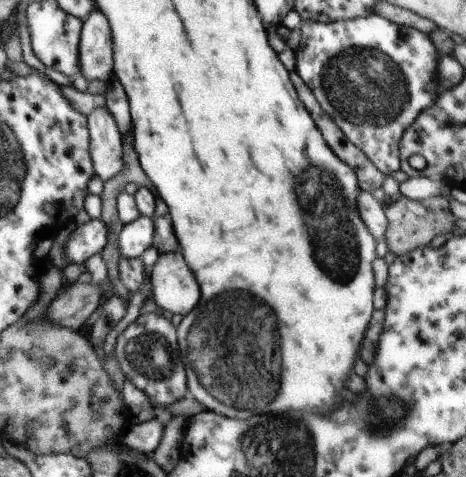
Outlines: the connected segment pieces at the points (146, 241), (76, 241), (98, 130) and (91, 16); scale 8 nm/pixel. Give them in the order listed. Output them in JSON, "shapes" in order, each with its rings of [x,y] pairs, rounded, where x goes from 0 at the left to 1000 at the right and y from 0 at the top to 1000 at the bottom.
{"shapes":[[[[298,451],[264,472],[253,491],[253,526],[268,541],[300,539],[326,509],[330,474],[322,455]]],[[[212,457],[191,459],[182,470],[163,474],[137,520],[146,553],[174,556],[191,537],[215,530],[234,507],[232,497],[234,482]]],[[[232,231],[195,235],[195,340],[204,344],[202,369],[219,379],[247,369],[262,350],[260,281]]],[[[200,17],[176,44],[167,117],[185,168],[215,166],[240,147],[240,84],[230,40]]]]}

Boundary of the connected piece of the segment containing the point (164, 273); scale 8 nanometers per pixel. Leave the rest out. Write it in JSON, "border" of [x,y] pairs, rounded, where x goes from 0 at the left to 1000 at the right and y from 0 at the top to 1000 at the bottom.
{"border":[[[380,524],[339,535],[322,566],[328,633],[354,660],[406,658],[431,625],[423,583]]]}

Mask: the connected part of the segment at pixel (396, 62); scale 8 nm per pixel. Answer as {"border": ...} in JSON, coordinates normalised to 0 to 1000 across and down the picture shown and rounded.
{"border":[[[805,29],[710,48],[646,42],[642,59],[642,88],[629,105],[631,149],[674,195],[693,235],[704,237],[734,270],[742,291],[777,312],[824,367],[848,361],[861,350],[854,310],[871,268],[940,203],[938,172],[929,172],[938,138],[938,103],[929,86],[899,61],[848,50]]]}

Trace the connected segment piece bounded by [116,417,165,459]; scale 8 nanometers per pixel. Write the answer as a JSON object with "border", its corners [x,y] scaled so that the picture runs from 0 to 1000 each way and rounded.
{"border":[[[335,874],[318,883],[283,889],[279,901],[264,908],[251,931],[275,943],[303,948],[315,962],[326,960],[326,948],[337,939],[352,899],[352,876]]]}

